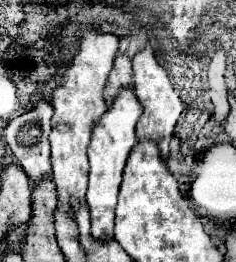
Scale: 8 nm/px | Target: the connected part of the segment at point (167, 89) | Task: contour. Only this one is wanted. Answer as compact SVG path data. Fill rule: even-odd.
M147 44L141 52L137 52L133 56L133 86L135 86L135 94L143 106L143 114L137 122L137 140L153 140L157 142L159 150L161 150L161 158L167 158L169 154L169 140L173 136L173 128L177 124L177 118L183 110L183 102L181 98L175 94L173 84L169 80L167 70L157 62L153 48Z

